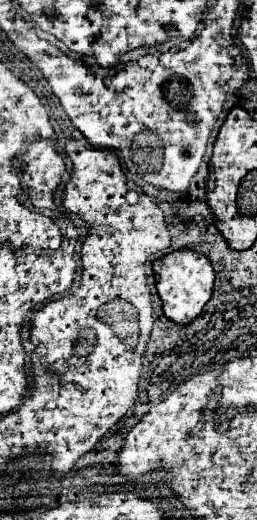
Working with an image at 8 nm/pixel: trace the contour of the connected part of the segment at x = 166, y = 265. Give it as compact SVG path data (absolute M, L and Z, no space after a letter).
M174 251L152 265L154 269L154 279L156 279L156 289L164 305L164 315L174 321L176 325L190 325L204 309L204 305L212 297L212 287L214 287L214 269L208 257L200 257L196 251Z

